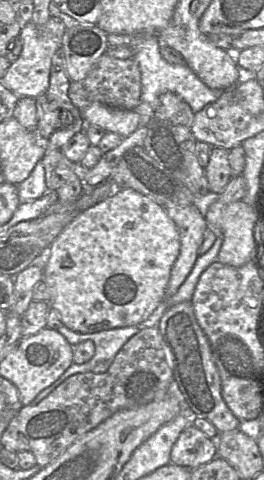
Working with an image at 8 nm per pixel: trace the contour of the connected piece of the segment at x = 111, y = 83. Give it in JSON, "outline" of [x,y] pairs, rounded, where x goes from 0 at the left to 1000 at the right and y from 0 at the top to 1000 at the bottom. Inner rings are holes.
{"outline":[[[398,108],[314,167],[265,171],[258,200],[307,233],[356,213],[379,213],[439,227],[504,229],[534,213],[527,135],[504,121],[428,121]]]}

